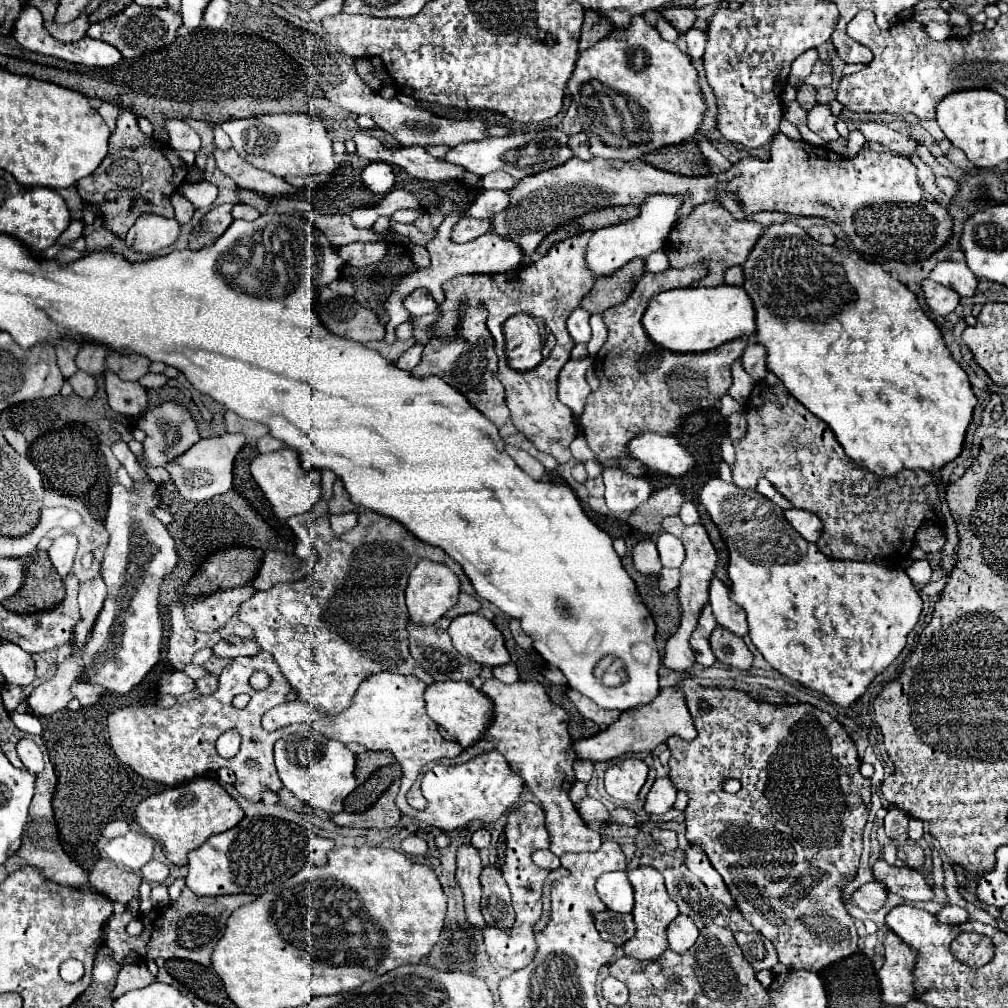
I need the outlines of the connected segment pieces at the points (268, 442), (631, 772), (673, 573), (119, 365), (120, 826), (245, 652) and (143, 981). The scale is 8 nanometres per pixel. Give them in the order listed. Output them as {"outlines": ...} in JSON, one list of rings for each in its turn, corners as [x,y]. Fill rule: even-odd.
{"outlines":[[[[267,434],[267,436],[263,436],[263,438],[259,438],[259,440],[257,440],[257,448],[259,448],[259,452],[261,452],[261,454],[265,454],[265,452],[281,450],[281,448],[285,448],[285,444],[283,444],[281,440],[273,438],[271,434]]],[[[639,758],[613,762],[605,770],[605,790],[619,802],[635,802],[641,786],[647,780],[647,764]]],[[[663,568],[661,574],[659,574],[659,586],[663,592],[671,592],[679,586],[679,570],[669,570],[669,568]]],[[[109,352],[107,356],[107,368],[111,368],[113,372],[117,372],[123,380],[139,380],[149,372],[149,358],[145,358],[143,354],[117,354],[117,352]]],[[[117,820],[117,822],[111,822],[105,830],[103,830],[103,836],[107,838],[107,840],[111,840],[111,838],[115,838],[115,836],[121,836],[121,834],[127,834],[131,828],[129,828],[129,824],[127,822],[121,822],[121,820]]],[[[229,636],[229,640],[219,640],[215,646],[215,656],[219,658],[237,658],[237,656],[255,656],[261,652],[261,646],[253,642],[253,638],[239,638],[239,636]]],[[[127,964],[119,971],[115,990],[113,990],[113,998],[119,998],[129,990],[145,988],[145,986],[153,984],[155,980],[157,978],[147,970],[147,964]]]]}

